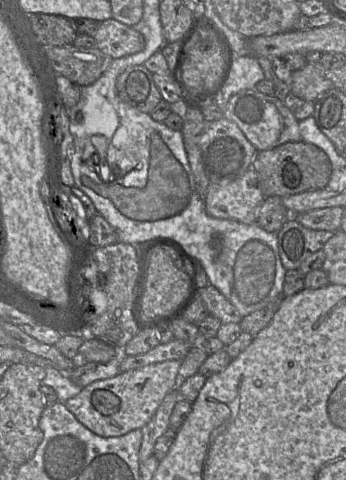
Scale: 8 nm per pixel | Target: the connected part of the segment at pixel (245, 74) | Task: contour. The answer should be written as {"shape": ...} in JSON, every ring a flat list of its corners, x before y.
{"shape":[[237,54,229,77,216,98,218,106,224,107,229,99,240,91,255,89,257,83,263,79,265,76,256,56]]}

